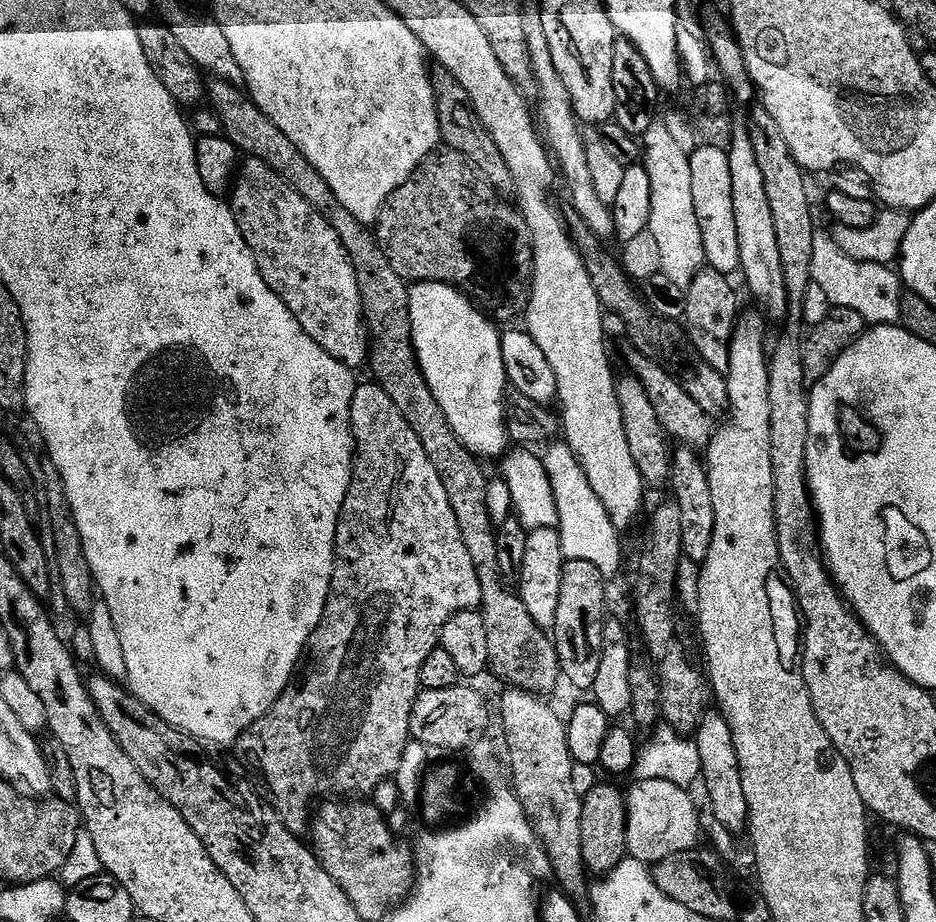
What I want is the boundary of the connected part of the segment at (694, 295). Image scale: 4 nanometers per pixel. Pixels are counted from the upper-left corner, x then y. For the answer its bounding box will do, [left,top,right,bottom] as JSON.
[682,266,741,373]

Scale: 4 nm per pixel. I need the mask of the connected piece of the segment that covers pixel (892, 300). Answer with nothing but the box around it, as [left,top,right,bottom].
[812,234,906,325]

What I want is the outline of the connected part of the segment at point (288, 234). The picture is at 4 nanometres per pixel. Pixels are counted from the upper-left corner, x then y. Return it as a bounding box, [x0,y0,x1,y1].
[230,158,370,370]

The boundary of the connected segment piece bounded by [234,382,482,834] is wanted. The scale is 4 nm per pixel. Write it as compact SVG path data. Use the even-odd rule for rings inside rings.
M357 383L350 406L354 445L352 481L336 527L336 565L332 571L330 594L326 610L322 614L322 622L314 630L314 634L310 634L302 663L292 677L288 689L281 694L278 702L274 702L274 706L270 706L265 716L258 718L254 726L247 728L236 739L234 745L241 766L249 768L264 783L264 788L268 791L267 803L280 815L284 825L297 834L309 831L310 817L317 802L325 798L368 798L379 784L384 784L387 780L389 783L395 777L402 762L402 754L406 754L410 743L410 710L414 710L416 695L422 691L422 662L426 662L426 658L430 658L430 654L439 645L442 626L446 626L446 622L450 622L454 614L479 609L482 598L482 586L478 582L478 570L474 570L474 558L470 558L470 550L466 550L466 542L462 542L462 530L458 530L458 518L454 518L454 506L450 506L450 498L446 498L446 486L442 486L438 470L434 470L430 458L426 458L426 450L422 450L422 442L418 442L418 434L410 430L410 422L406 422L406 418L402 418L402 413L398 411L398 406L390 402L390 394L386 394L386 390L382 390L378 383L367 383Z

